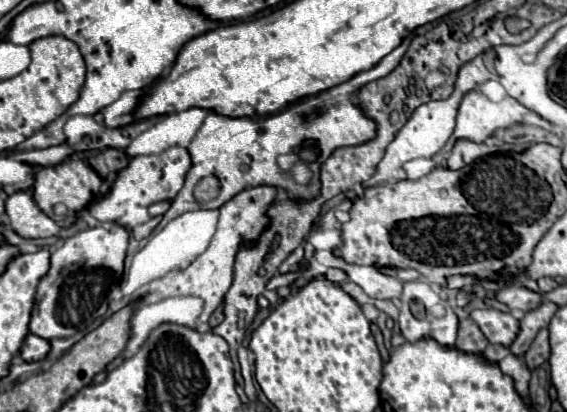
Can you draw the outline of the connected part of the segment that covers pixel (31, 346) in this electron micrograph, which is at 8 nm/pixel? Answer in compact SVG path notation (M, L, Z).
M29 334L29 336L25 338L25 342L23 342L23 346L21 346L19 356L21 356L23 360L27 360L27 362L43 360L43 358L47 356L49 348L51 348L51 346L49 346L47 340L43 340L43 338L35 336L35 334Z

